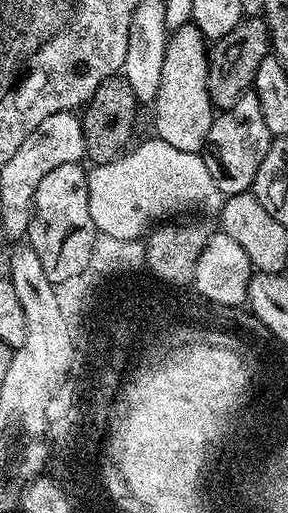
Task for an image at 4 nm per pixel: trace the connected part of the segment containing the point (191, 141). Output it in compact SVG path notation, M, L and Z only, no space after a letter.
M192 22L184 24L170 35L163 58L163 78L159 78L157 99L152 101L151 108L157 115L153 120L154 126L157 127L156 139L167 142L167 146L175 146L175 150L200 153L205 147L205 139L213 125L215 109L209 97L209 54L210 49L207 47L205 36Z

